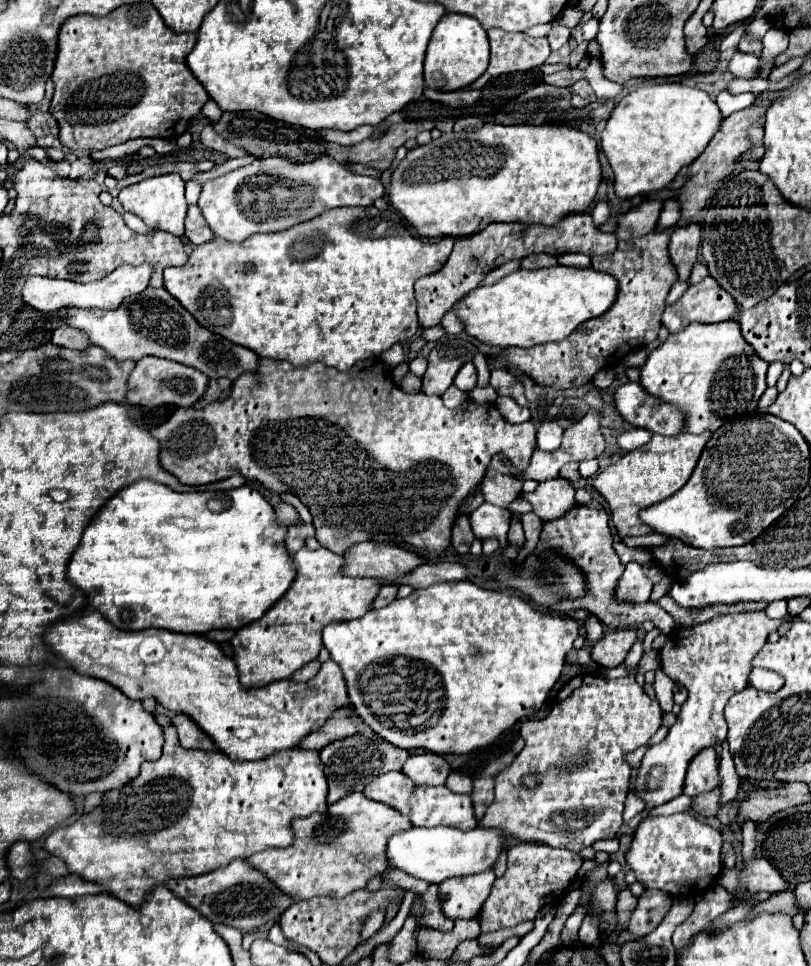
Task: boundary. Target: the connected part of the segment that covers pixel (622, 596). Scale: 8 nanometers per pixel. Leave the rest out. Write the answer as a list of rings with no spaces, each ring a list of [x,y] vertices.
[[[628,562],[624,574],[616,584],[614,600],[644,604],[644,602],[650,602],[650,594],[652,594],[652,582],[646,578],[642,566],[638,562]]]

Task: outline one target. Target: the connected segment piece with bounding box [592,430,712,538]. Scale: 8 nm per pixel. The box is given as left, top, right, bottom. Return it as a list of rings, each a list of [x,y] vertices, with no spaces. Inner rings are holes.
[[[704,430],[702,434],[676,434],[676,436],[652,434],[648,444],[622,454],[618,462],[614,462],[612,466],[594,476],[592,484],[596,492],[602,494],[604,500],[608,502],[610,516],[620,538],[644,536],[652,532],[646,524],[642,524],[638,512],[644,506],[652,506],[656,502],[666,500],[688,482],[700,458],[700,452],[706,446],[706,440],[710,440],[710,436],[712,436],[710,430]]]

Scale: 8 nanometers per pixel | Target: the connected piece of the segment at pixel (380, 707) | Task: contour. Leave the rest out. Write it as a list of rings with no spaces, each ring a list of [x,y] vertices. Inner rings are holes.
[[[460,580],[460,582],[434,584],[424,590],[414,590],[408,598],[402,598],[402,600],[396,598],[388,606],[380,610],[370,610],[368,614],[356,620],[332,622],[322,630],[322,640],[324,640],[324,648],[330,652],[330,658],[342,668],[352,706],[356,708],[360,718],[364,718],[364,722],[372,726],[374,732],[378,732],[386,742],[404,750],[426,748],[434,754],[468,754],[472,750],[492,744],[504,730],[512,728],[522,718],[534,716],[542,708],[550,688],[556,684],[556,680],[564,670],[564,658],[572,650],[572,644],[578,636],[578,628],[580,628],[578,622],[572,620],[570,616],[540,612],[530,602],[526,602],[516,594],[484,590],[468,580]]]

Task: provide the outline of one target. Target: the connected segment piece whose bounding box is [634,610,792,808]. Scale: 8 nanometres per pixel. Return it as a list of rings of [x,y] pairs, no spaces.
[[[754,610],[740,614],[718,614],[704,624],[676,628],[674,634],[668,634],[666,644],[660,650],[660,662],[664,672],[688,690],[688,700],[682,704],[678,720],[670,728],[668,736],[660,744],[650,746],[640,762],[634,794],[644,800],[646,808],[666,804],[668,800],[680,796],[688,762],[702,748],[714,746],[726,738],[724,706],[730,696],[748,686],[752,658],[762,650],[768,634],[778,630],[782,622],[792,622],[792,616],[786,620],[770,620],[764,610]]]

